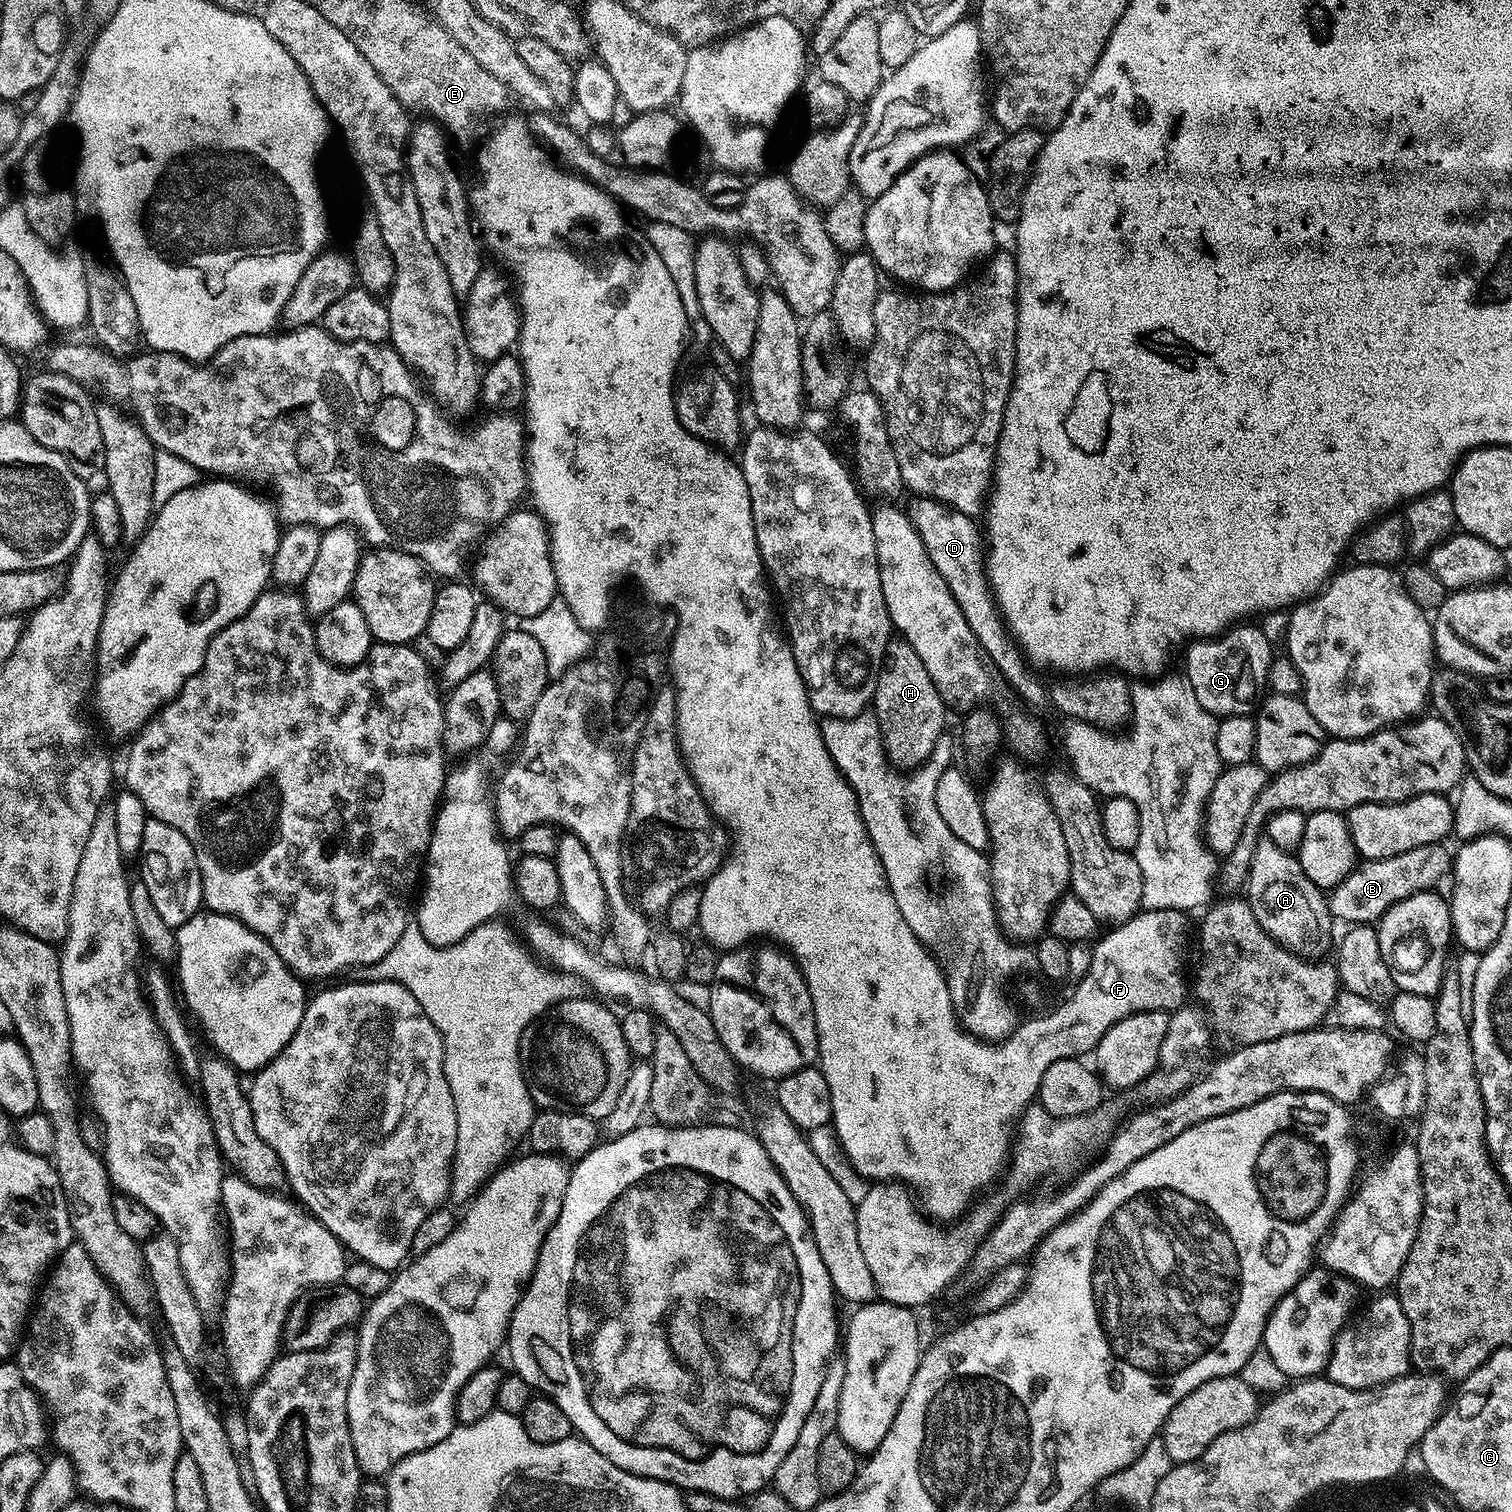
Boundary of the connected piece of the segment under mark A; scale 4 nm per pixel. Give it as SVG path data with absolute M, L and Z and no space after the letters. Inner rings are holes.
M1267 834L1261 835L1250 858L1247 884L1246 899L1259 925L1284 948L1305 958L1318 958L1328 947L1333 947L1334 917L1328 908L1328 899L1321 888L1306 878L1299 855L1282 850Z

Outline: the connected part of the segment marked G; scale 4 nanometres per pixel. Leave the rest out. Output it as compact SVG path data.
M1252 622L1237 623L1219 636L1193 639L1189 643L1192 645L1184 652L1183 675L1188 677L1190 686L1194 686L1198 702L1202 702L1202 707L1217 718L1255 713L1267 682L1274 644L1262 634L1259 626L1248 623Z

